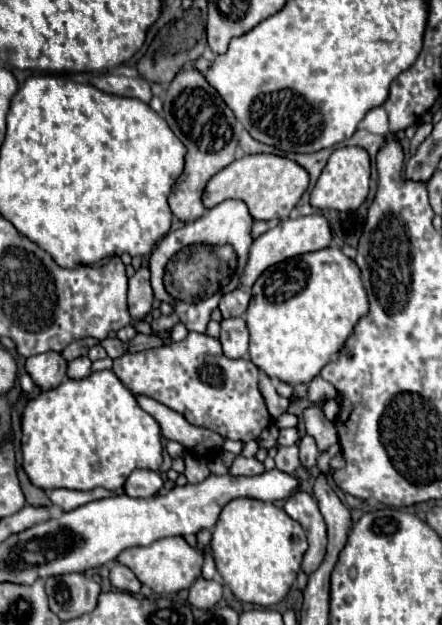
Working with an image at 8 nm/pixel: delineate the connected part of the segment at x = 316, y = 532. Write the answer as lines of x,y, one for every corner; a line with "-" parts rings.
295,491
291,497
285,499
283,509
291,519
299,521
307,533
309,549
303,557
301,569
307,575
311,575
321,565
327,549
327,527
325,527
323,515
319,513
317,499
305,491

